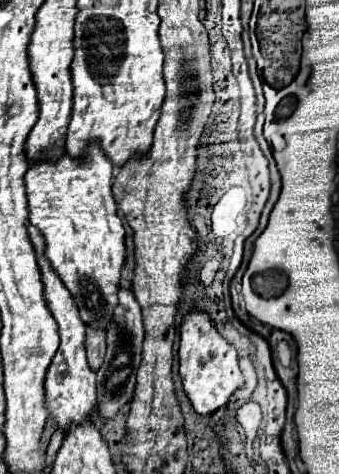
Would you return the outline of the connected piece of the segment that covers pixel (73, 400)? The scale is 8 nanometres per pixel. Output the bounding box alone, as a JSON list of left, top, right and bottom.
[29,224,95,430]

